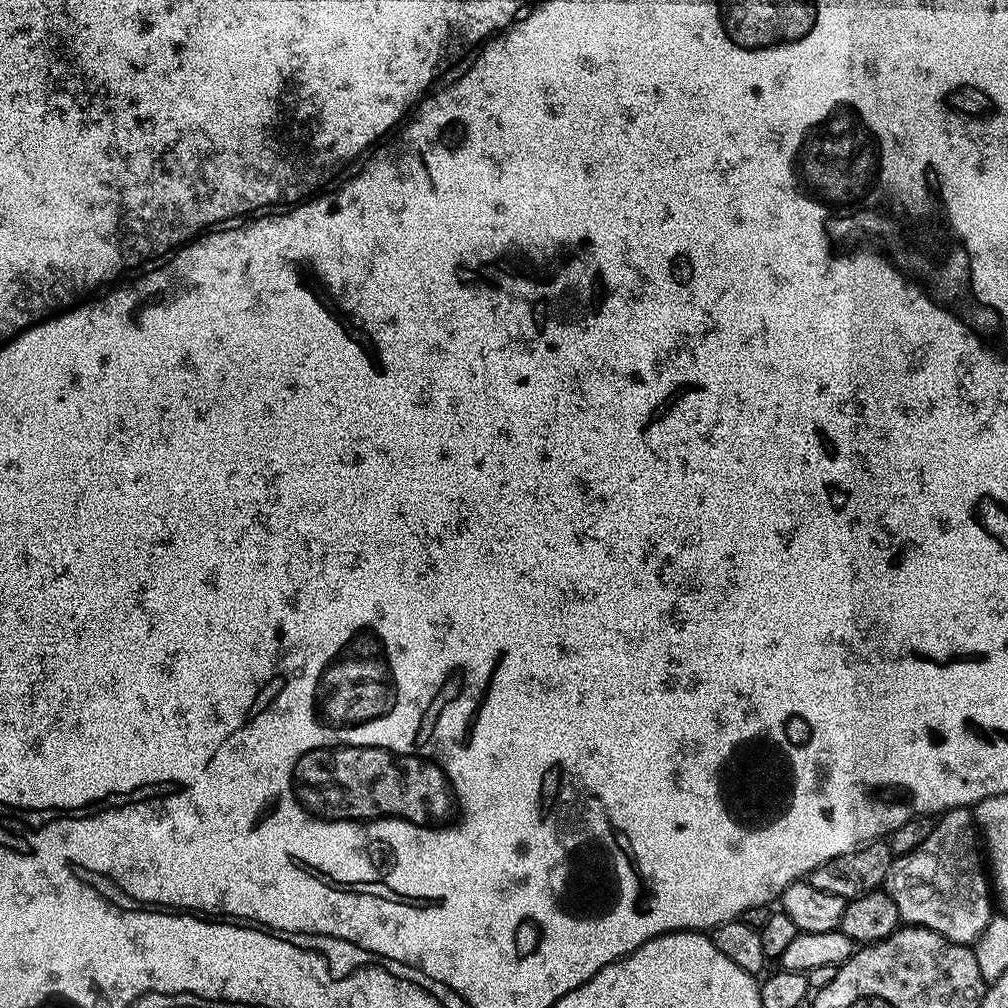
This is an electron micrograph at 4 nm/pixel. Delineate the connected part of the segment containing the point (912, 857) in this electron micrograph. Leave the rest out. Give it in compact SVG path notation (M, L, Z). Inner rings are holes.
M951 808L949 812L943 813L943 815L935 821L932 831L930 831L930 834L927 835L926 840L922 842L920 846L914 850L910 850L910 852L906 853L904 856L897 856L893 859L890 870L884 879L883 891L888 892L890 894L890 898L894 898L894 902L898 906L898 914L905 925L915 926L918 928L929 928L938 934L942 934L946 937L946 939L950 942L954 942L955 944L967 944L969 946L975 945L977 938L984 933L986 926L992 921L992 917L994 915L994 900L990 895L990 876L986 871L986 860L982 855L982 840L978 835L973 809Z

